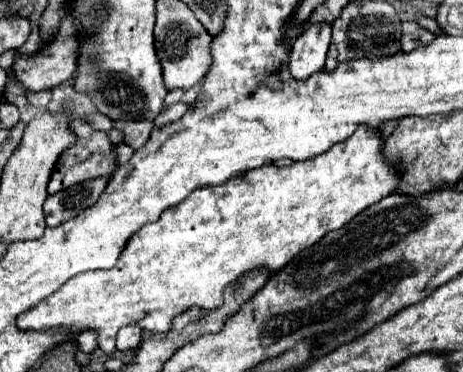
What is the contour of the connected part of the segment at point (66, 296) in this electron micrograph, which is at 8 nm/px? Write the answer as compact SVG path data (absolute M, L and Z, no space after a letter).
M361 127L361 131L355 131L349 139L341 141L341 143L335 143L329 151L317 155L317 157L311 157L311 159L305 159L305 161L293 161L289 167L277 167L277 165L263 165L263 167L257 167L253 171L247 171L243 177L233 177L229 179L227 183L223 185L217 185L217 187L201 187L197 191L193 191L187 199L183 199L181 203L177 203L177 207L169 207L169 211L165 211L165 215L161 215L159 221L155 223L149 223L145 227L141 227L141 231L133 233L133 237L129 239L129 243L125 245L121 257L117 259L117 265L111 267L111 269L101 269L101 271L85 271L85 273L79 273L75 275L73 279L69 279L59 291L55 291L53 295L45 297L43 301L39 301L35 307L27 309L25 313L17 315L17 327L21 331L29 331L29 329L35 329L35 331L59 331L59 329L65 329L69 335L79 335L83 331L95 331L97 333L97 343L99 343L99 349L105 353L105 355L111 355L115 351L115 335L117 331L121 329L121 325L129 325L129 323L135 323L151 333L167 333L171 331L171 323L177 315L185 313L187 309L191 307L199 307L203 311L213 311L213 309L219 309L223 305L223 291L233 285L233 283L241 283L241 279L263 267L267 269L269 275L281 271L299 251L311 247L313 243L317 243L321 237L325 237L329 231L335 231L335 229L341 229L345 223L349 223L349 219L353 219L357 213L365 211L365 207L381 201L383 197L387 197L389 193L395 193L397 187L399 187L399 167L393 167L393 165L387 165L387 161L383 159L381 155L381 147L383 147L383 137L379 135L377 129L369 129L365 131L365 127Z

